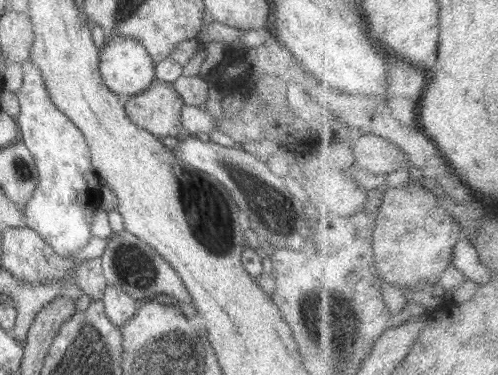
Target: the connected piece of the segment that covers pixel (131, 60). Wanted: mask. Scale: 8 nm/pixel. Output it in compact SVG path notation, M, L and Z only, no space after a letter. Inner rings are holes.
M127 35L108 36L103 50L99 51L99 73L103 83L123 99L129 95L139 95L141 91L149 89L149 85L156 80L155 66L156 62L145 46Z

